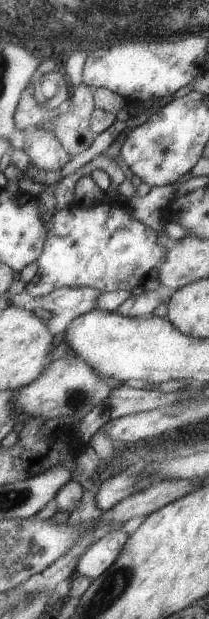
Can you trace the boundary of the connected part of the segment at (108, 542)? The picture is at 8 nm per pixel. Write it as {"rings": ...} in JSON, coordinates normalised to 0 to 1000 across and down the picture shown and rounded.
{"rings":[[[584,856],[517,859],[498,869],[450,876],[373,905],[364,922],[411,934],[450,937],[493,924],[507,924],[574,898],[584,885],[612,872],[612,861]]]}

